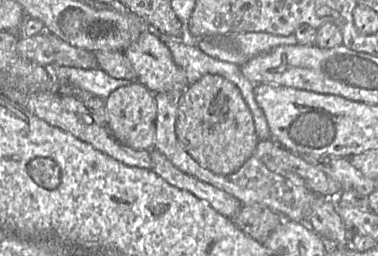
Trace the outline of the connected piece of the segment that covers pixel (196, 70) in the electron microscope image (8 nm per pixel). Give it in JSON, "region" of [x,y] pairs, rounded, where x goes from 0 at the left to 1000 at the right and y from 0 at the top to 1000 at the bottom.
{"region":[[[431,148],[431,160],[444,180],[460,242],[489,281],[497,332],[516,324],[545,289],[582,293],[622,328],[664,434],[683,543],[717,539],[701,449],[675,391],[675,328],[640,289],[635,258],[548,215],[511,156]]]}

